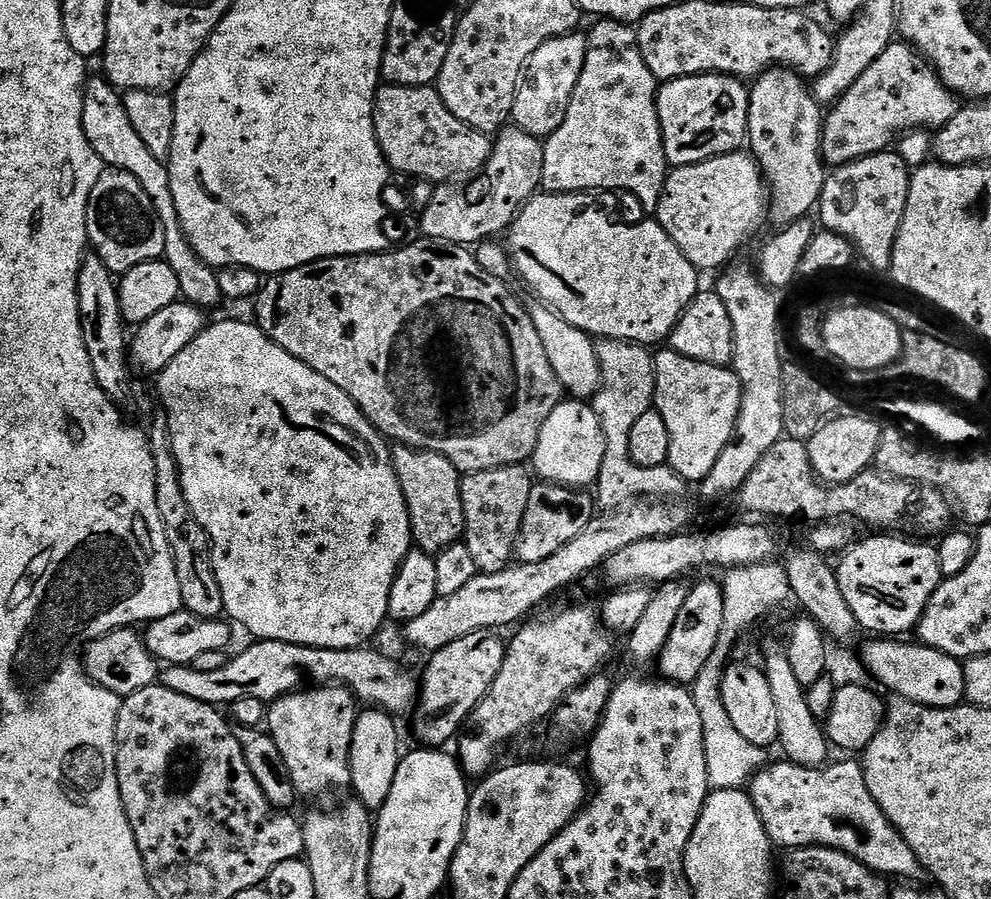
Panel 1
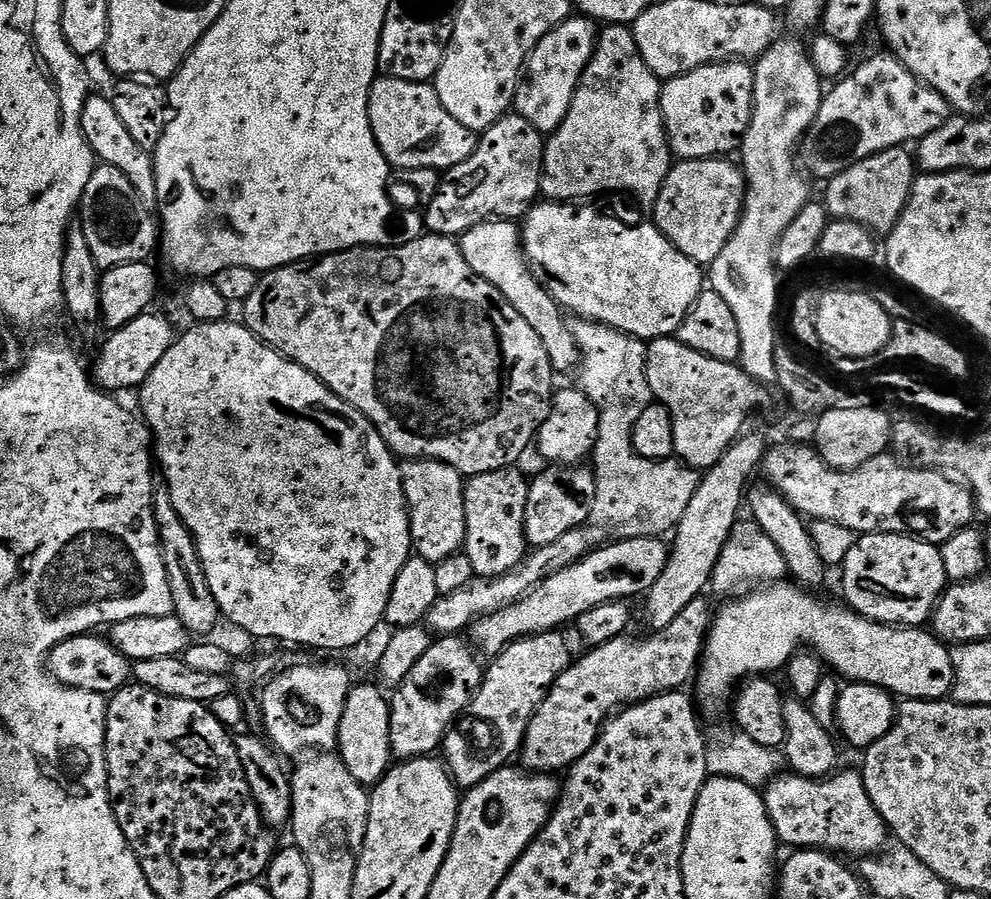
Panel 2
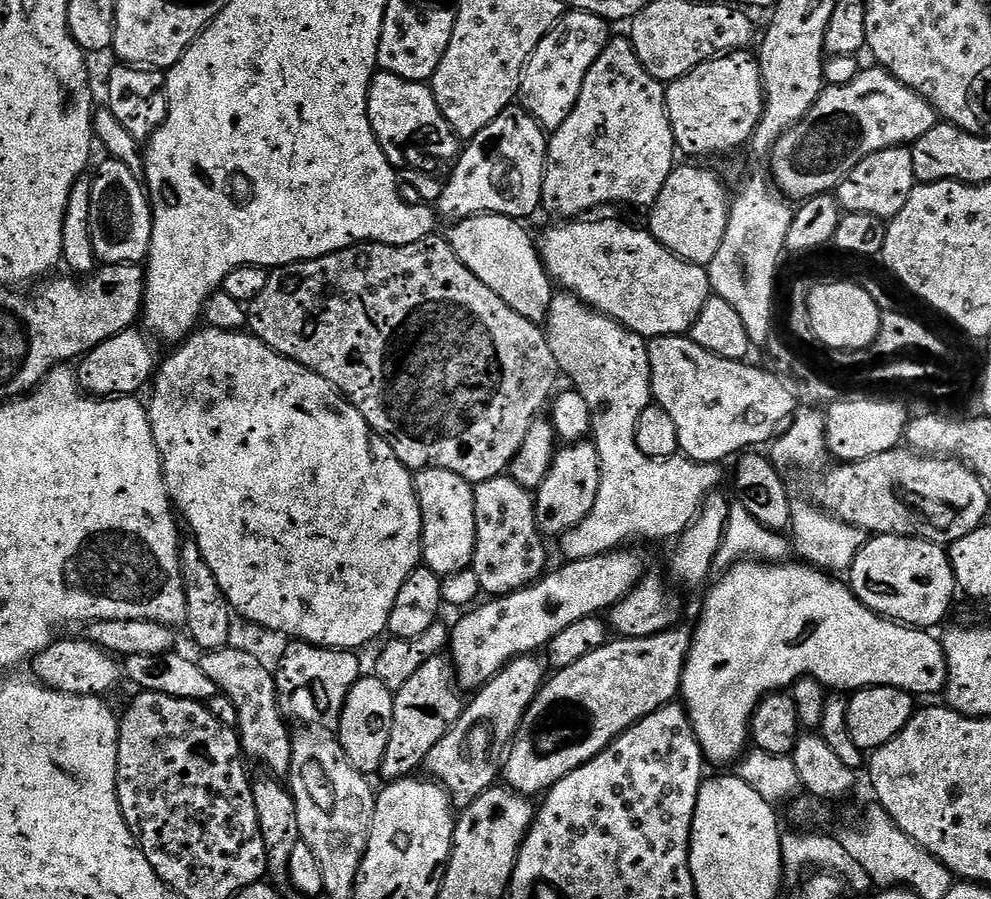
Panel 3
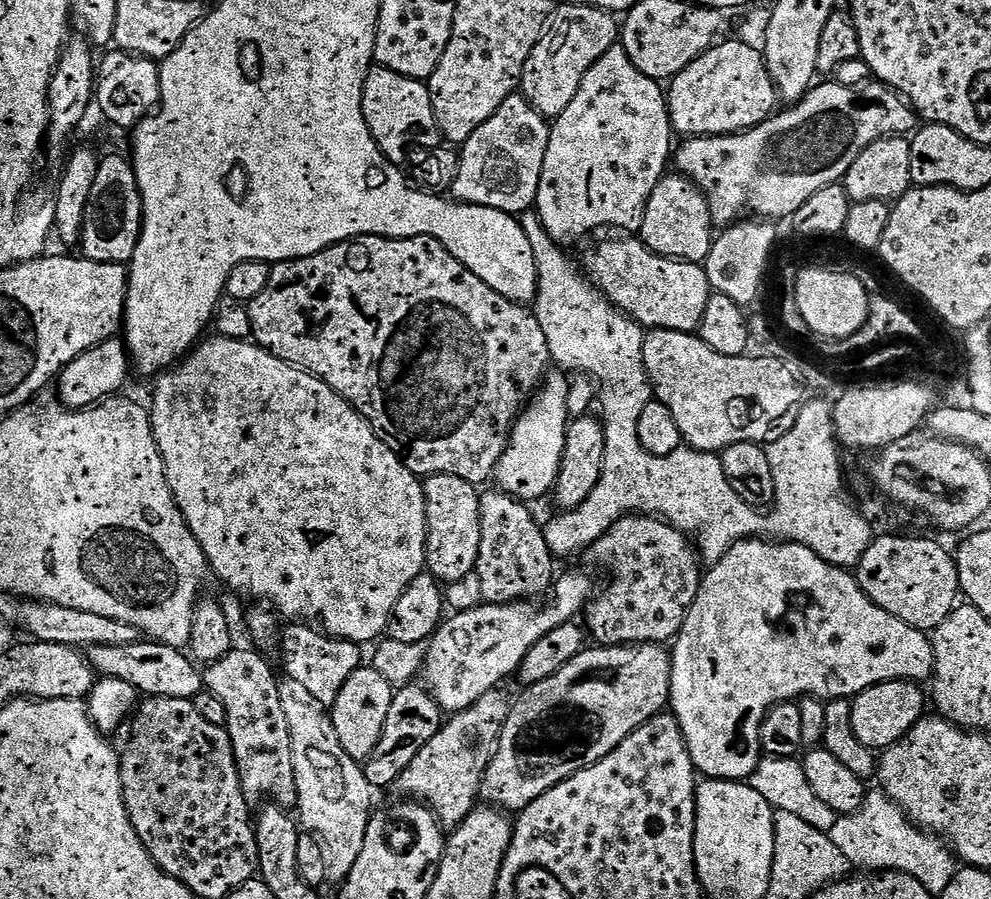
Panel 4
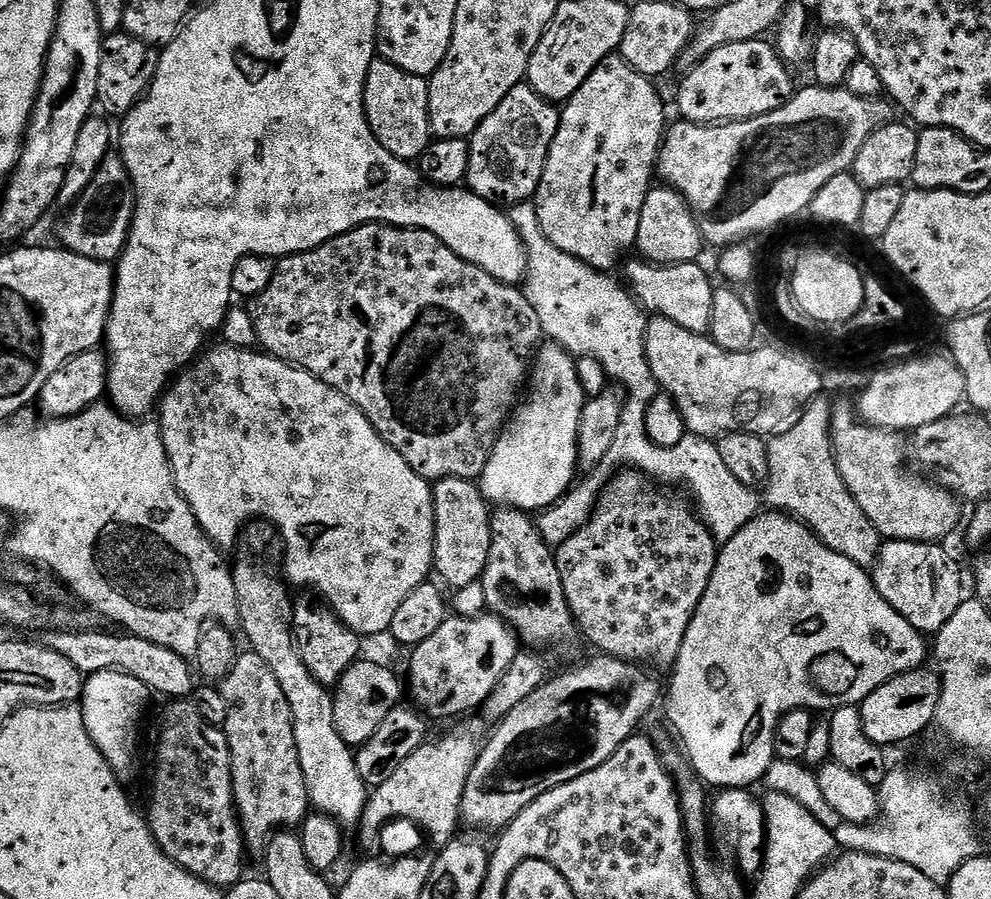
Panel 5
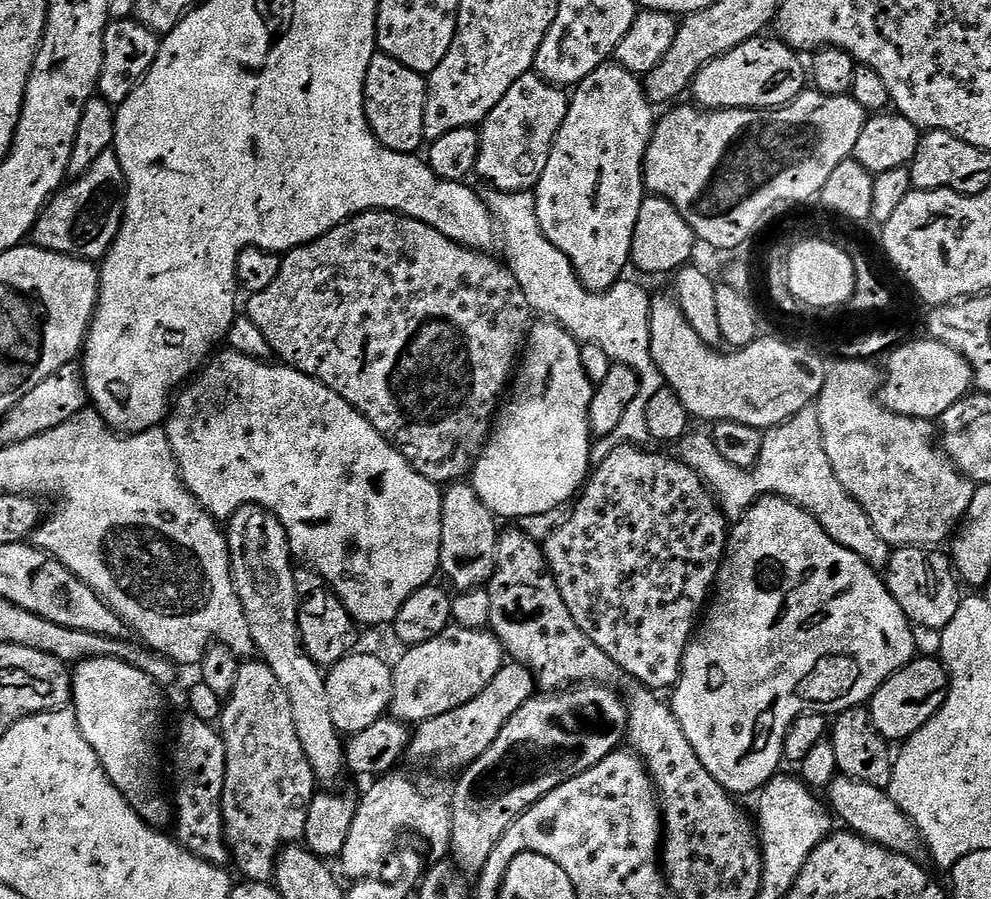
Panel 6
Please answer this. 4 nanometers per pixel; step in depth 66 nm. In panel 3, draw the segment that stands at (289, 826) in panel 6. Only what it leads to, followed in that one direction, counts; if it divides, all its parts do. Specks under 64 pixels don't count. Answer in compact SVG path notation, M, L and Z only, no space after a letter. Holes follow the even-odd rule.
M230 647L204 652L201 657L198 663L202 672L216 684L223 695L230 698L230 702L234 702L238 710L236 728L243 755L249 761L257 760L265 764L268 767L265 769L273 773L287 773L292 761L293 733L288 732L289 723L280 711L280 693L276 689L275 673L264 668L262 663L247 652Z

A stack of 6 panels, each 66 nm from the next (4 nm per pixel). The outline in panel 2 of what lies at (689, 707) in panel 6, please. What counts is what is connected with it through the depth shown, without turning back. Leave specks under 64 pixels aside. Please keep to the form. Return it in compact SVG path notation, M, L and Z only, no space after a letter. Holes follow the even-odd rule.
M777 582L749 594L741 595L736 600L715 613L712 628L704 644L704 655L700 657L698 675L694 680L695 695L703 715L720 716L724 707L731 705L734 693L741 682L753 678L764 678L787 669L789 660L801 651L811 650L832 668L837 677L858 684L873 684L892 693L893 697L904 700L943 700L951 697L954 678L952 653L949 645L923 627L893 627L891 624L877 624L847 606L839 608L836 604L822 602L819 595L809 589L801 588L795 582Z

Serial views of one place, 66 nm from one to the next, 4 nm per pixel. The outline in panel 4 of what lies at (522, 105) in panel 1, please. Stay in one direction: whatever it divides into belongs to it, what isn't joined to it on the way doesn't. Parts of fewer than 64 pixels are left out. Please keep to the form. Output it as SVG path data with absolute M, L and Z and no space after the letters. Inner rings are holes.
M586 2L564 4L555 9L540 44L534 46L530 58L526 58L520 88L545 118L555 118L574 102L574 94L586 78L586 70L606 54L606 50L617 47L621 25L613 13L605 8L595 8Z

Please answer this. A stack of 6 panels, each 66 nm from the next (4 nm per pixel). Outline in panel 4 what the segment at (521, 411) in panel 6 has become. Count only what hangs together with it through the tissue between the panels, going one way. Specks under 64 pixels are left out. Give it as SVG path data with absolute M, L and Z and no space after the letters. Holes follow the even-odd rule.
M552 370L545 375L536 395L516 419L512 436L496 467L494 480L500 483L497 484L499 491L509 492L525 502L533 502L555 489L568 437L570 390L569 377L563 371Z

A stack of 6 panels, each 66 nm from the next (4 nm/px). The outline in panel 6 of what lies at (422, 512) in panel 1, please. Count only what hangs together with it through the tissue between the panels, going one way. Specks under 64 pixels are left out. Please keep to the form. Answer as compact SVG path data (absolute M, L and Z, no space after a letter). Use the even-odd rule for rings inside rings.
M453 482L442 492L442 550L440 551L440 572L450 583L453 589L461 592L469 592L472 588L483 588L496 569L496 551L500 541L501 529L496 528L497 517L478 498L478 494L472 489L471 483Z

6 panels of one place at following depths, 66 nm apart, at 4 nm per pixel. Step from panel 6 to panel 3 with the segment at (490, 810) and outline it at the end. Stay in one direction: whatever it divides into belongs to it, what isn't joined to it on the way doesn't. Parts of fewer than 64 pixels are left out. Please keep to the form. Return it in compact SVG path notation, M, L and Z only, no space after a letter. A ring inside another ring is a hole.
M683 626L668 628L665 632L658 633L657 636L647 636L646 638L634 638L633 640L627 638L612 638L609 639L608 643L602 645L601 648L594 650L594 654L586 654L586 658L578 658L578 662L553 671L538 690L534 702L530 702L530 706L518 726L516 737L512 739L511 745L502 761L503 783L507 785L511 791L519 792L520 795L529 798L535 797L535 792L540 792L539 794L547 793L548 789L554 787L562 778L566 778L566 774L578 770L578 766L582 766L586 762L593 760L598 754L602 754L602 750L606 750L606 746L610 746L610 742L617 740L627 728L634 726L642 718L654 714L654 710L673 703L673 701L680 696L680 683L682 682L682 674L684 673L686 658L688 657L688 651L691 645L691 631L689 631L687 627L684 629Z

